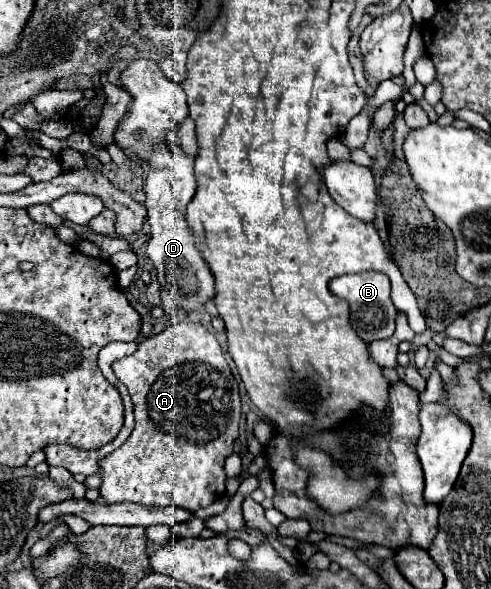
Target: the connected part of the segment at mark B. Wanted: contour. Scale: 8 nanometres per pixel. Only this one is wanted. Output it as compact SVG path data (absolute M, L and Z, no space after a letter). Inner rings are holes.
M356 272L356 274L348 274L348 276L338 276L338 278L330 280L330 290L350 304L352 326L362 340L374 342L374 340L390 338L394 334L394 318L396 318L398 310L394 308L394 304L390 300L390 280L386 274Z

